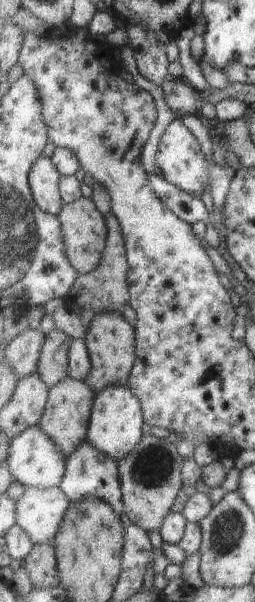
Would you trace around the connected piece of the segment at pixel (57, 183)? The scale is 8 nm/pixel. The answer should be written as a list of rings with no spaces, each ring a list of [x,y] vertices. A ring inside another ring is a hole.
[[[43,156],[31,171],[31,186],[36,201],[45,212],[59,216],[64,203],[62,191],[63,175],[54,160]]]

